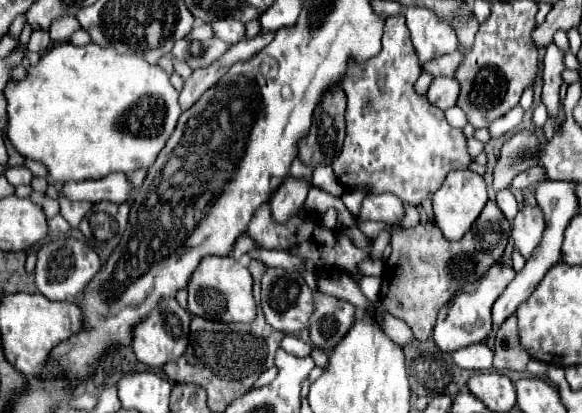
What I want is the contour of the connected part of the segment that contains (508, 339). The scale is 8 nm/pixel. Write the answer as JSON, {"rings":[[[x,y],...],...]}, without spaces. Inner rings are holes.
{"rings":[[[511,315],[497,331],[495,335],[495,359],[493,367],[497,371],[513,369],[513,371],[525,371],[527,361],[531,357],[527,351],[523,351],[519,343],[519,331],[517,331],[517,317]]]}

